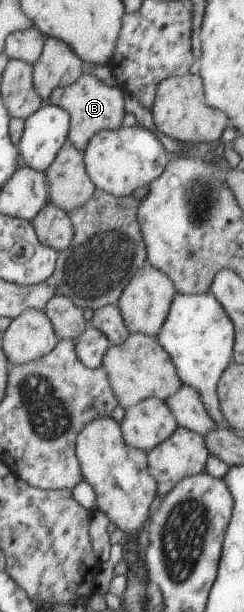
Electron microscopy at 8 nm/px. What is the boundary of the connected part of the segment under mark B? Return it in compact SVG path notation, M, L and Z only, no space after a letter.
M84 72L72 85L61 87L49 98L49 102L62 106L71 115L71 130L68 140L82 151L87 150L91 140L104 130L117 130L123 120L123 92L116 86L108 86L97 76Z

